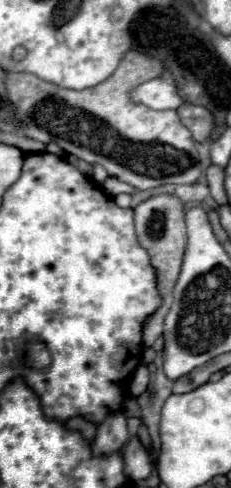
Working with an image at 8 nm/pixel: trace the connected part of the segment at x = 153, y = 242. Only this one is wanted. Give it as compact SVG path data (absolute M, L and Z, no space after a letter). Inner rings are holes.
M153 196L141 202L135 208L135 230L137 230L139 244L147 250L151 266L155 268L157 288L161 294L161 306L143 324L143 346L149 348L163 332L163 316L167 314L167 308L171 306L171 288L175 286L175 280L179 276L179 268L183 262L183 248L187 244L185 210L183 210L181 200L175 196Z

